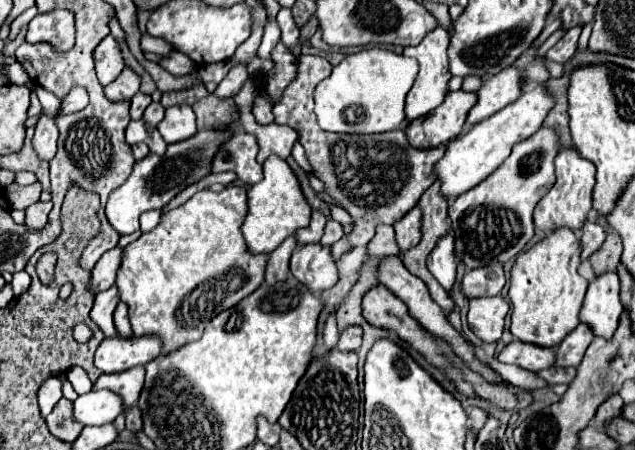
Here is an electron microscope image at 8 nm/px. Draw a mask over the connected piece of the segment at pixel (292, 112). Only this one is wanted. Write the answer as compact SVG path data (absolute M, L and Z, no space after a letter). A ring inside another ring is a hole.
M301 55L297 59L297 77L287 85L279 101L273 105L275 123L285 123L301 133L303 147L309 165L317 179L323 181L325 193L341 203L341 207L353 217L351 233L331 245L333 259L339 261L343 253L365 247L373 235L375 227L385 223L397 223L407 211L411 211L419 197L433 185L433 165L443 157L445 147L433 149L415 149L407 143L407 137L401 129L375 135L347 135L347 133L329 133L317 125L313 113L313 91L319 81L331 73L331 63L323 57Z

